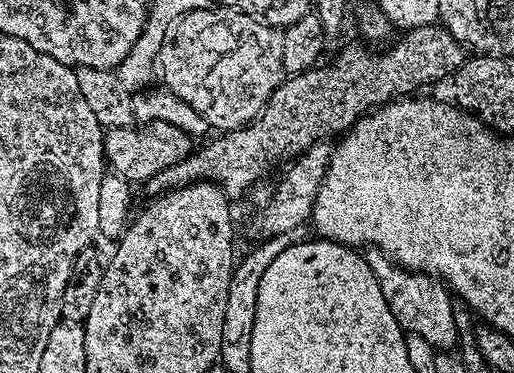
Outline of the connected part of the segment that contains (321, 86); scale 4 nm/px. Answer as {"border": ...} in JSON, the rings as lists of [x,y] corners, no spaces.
{"border":[[[432,23],[427,26],[417,26],[404,30],[402,36],[394,45],[386,44],[382,53],[376,53],[376,48],[368,44],[345,45],[337,53],[337,58],[330,65],[324,63],[309,69],[306,73],[295,73],[286,76],[281,86],[276,89],[269,101],[248,125],[239,129],[231,129],[217,135],[214,141],[205,146],[194,148],[187,159],[175,163],[175,167],[167,167],[159,175],[155,175],[147,182],[150,194],[160,195],[171,189],[179,189],[183,185],[191,185],[194,181],[211,181],[219,183],[225,190],[226,197],[236,199],[241,197],[272,165],[280,163],[284,157],[296,159],[300,153],[313,145],[320,145],[326,139],[344,135],[356,126],[362,117],[370,111],[394,100],[416,94],[424,85],[432,81],[452,78],[457,69],[467,60],[467,50],[458,43],[440,24]]]}

